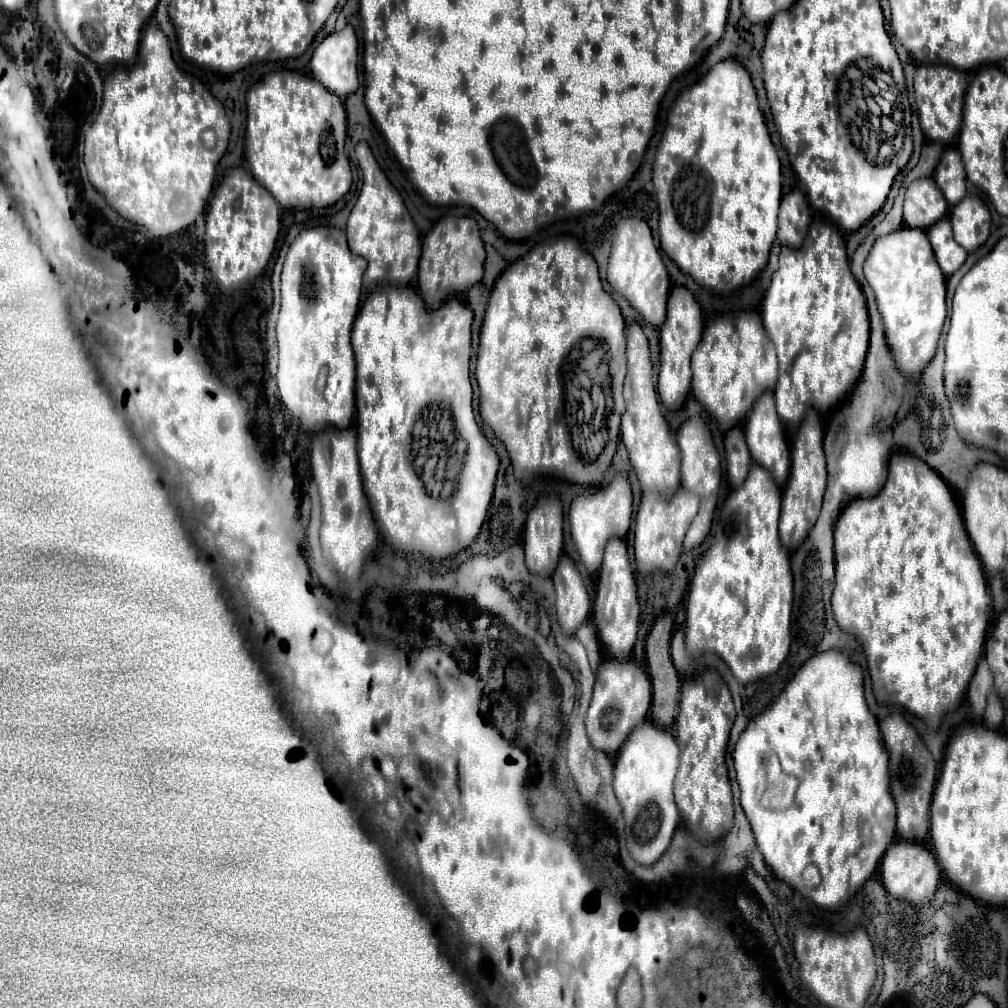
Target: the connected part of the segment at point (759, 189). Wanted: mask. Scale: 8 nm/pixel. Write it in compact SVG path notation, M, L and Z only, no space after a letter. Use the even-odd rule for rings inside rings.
M724 59L698 83L678 95L656 149L652 183L660 211L660 245L666 255L702 287L710 287L718 293L732 291L740 285L748 285L766 267L778 231L782 195L780 157L760 109L752 77L742 63Z

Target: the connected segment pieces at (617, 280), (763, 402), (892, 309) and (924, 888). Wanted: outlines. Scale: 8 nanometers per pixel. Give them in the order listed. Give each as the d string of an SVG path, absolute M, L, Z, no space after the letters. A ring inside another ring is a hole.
M624 217L618 221L608 259L608 283L614 291L624 295L628 303L654 327L660 327L666 319L670 277L664 261L654 245L652 231L644 219Z
M764 391L756 399L756 403L752 405L752 409L748 413L748 419L746 419L746 425L744 425L744 435L746 435L746 443L748 443L752 459L758 465L762 465L764 469L768 469L780 485L784 485L786 477L788 477L788 471L790 471L790 449L788 449L788 443L786 443L782 421L778 417L776 409L774 409L772 391Z
M902 227L878 237L866 257L864 275L876 293L886 341L898 361L898 369L908 377L920 377L924 365L934 357L946 321L946 277L930 249L926 233Z
M900 839L900 841L892 843L882 857L880 869L882 869L882 881L884 881L886 891L892 897L906 899L914 905L926 905L932 899L932 895L936 893L936 887L940 881L940 869L938 869L938 863L936 863L932 851L928 851L928 847L924 847L918 841Z

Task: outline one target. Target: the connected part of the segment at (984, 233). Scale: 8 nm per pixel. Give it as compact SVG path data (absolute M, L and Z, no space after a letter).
M966 195L950 211L950 221L954 229L954 239L970 253L990 235L990 209L978 195Z

